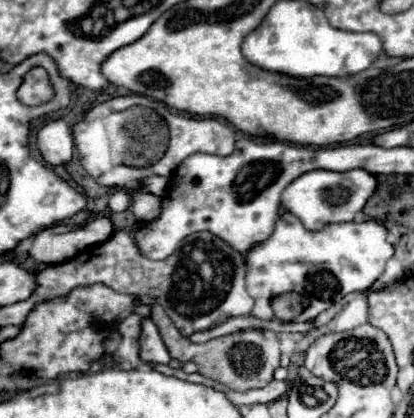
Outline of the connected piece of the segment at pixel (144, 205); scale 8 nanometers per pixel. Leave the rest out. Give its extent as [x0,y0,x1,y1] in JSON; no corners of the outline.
[133,191,161,223]

